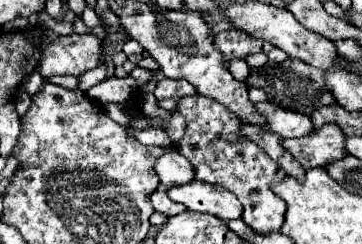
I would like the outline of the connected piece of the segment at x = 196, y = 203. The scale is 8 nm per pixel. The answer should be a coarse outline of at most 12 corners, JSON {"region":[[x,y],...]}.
{"region":[[203,181],[173,187],[169,195],[189,211],[223,221],[241,219],[233,193]]}

